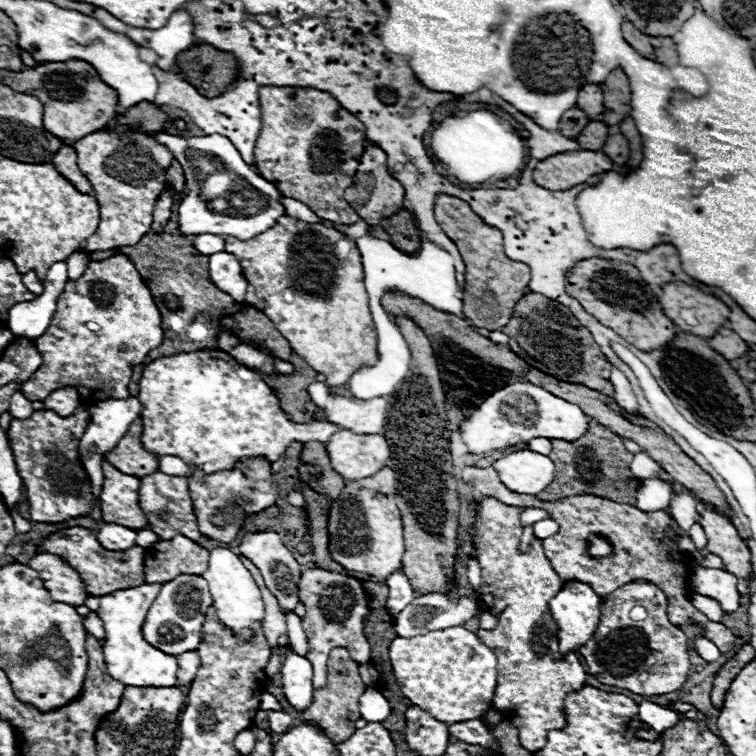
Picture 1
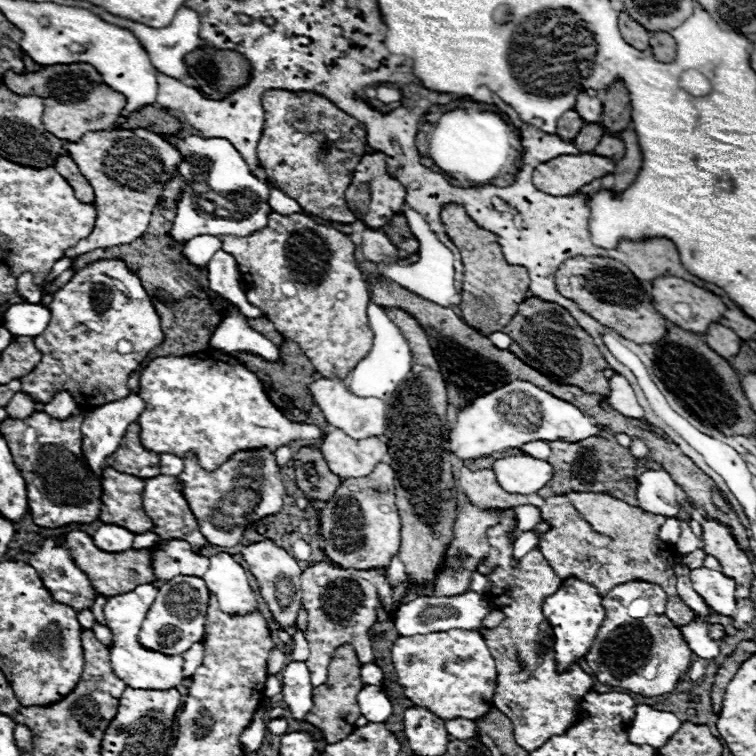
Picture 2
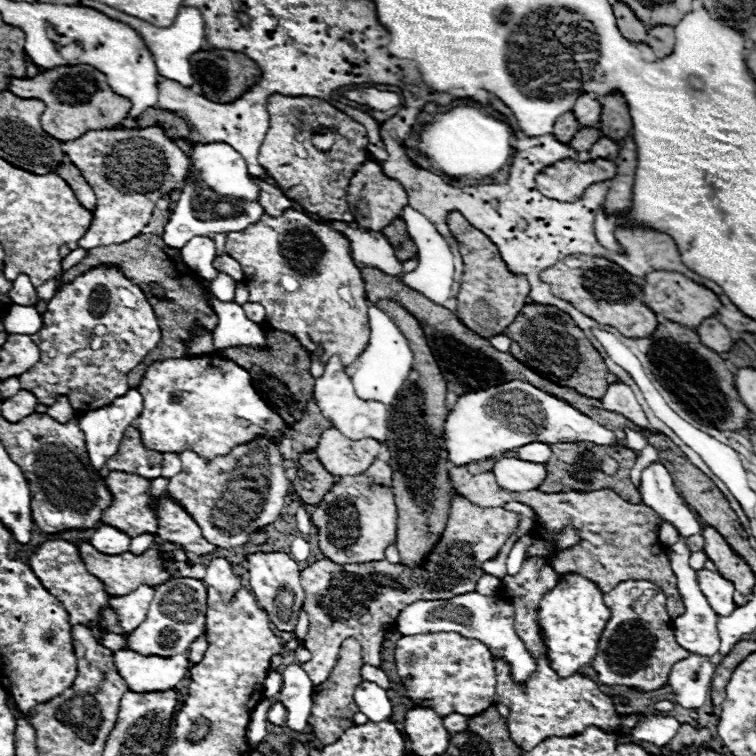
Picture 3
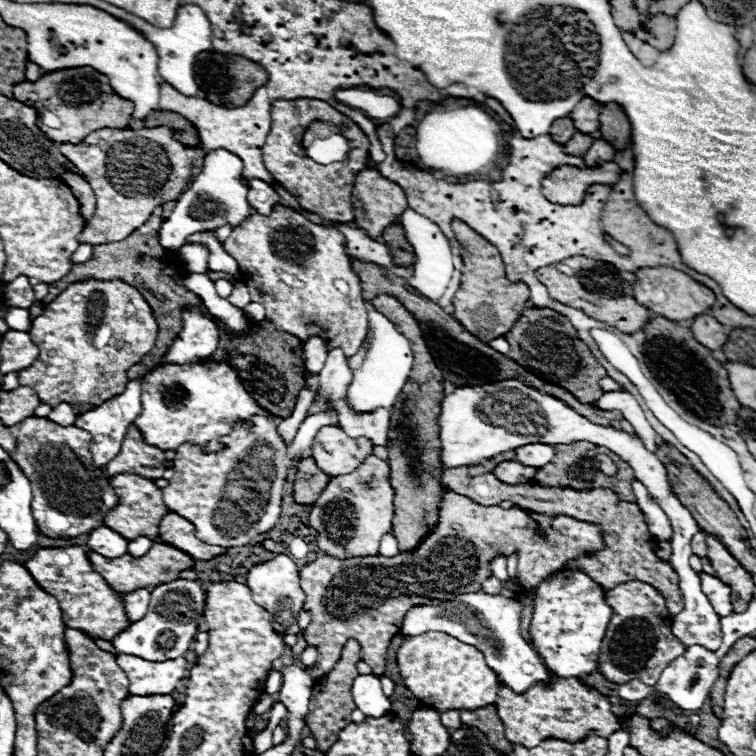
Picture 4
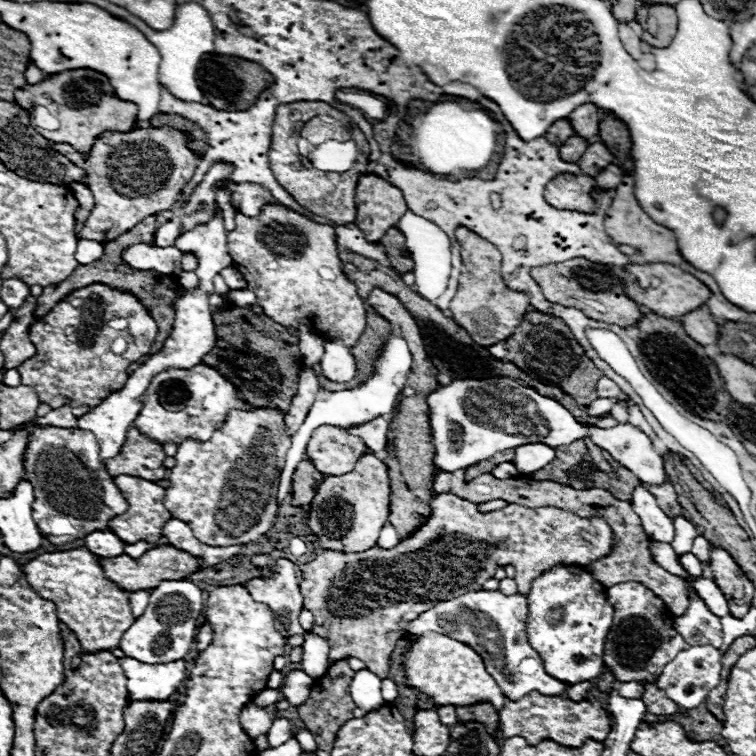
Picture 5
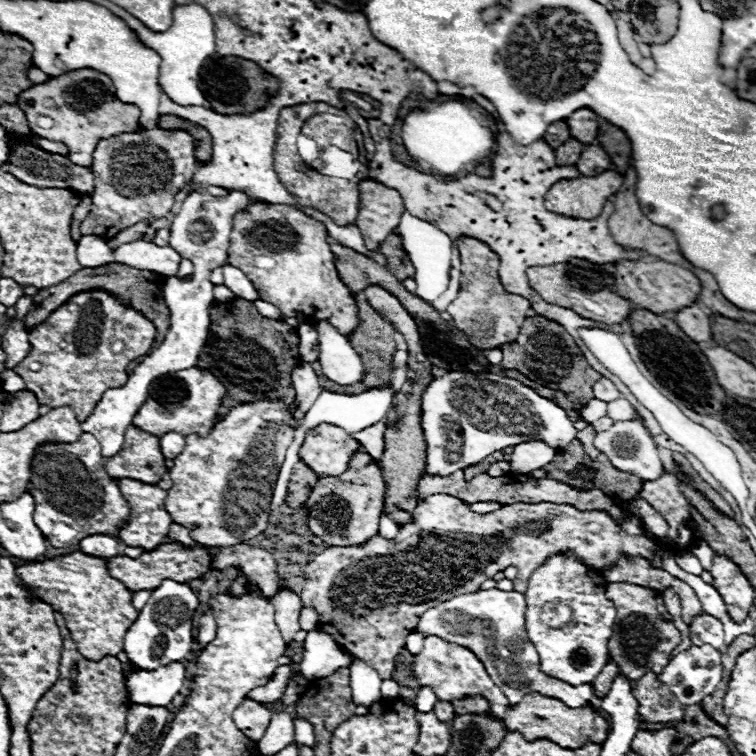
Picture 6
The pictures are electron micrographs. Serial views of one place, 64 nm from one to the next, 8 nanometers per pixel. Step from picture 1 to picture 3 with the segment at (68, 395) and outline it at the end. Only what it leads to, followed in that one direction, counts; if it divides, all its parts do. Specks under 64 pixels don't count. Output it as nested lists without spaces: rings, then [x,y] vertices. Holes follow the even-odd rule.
[[[58,398],[52,406],[48,406],[46,414],[48,414],[48,416],[52,416],[54,420],[60,420],[62,424],[76,416],[76,412],[72,410],[72,404],[68,402],[68,398]]]

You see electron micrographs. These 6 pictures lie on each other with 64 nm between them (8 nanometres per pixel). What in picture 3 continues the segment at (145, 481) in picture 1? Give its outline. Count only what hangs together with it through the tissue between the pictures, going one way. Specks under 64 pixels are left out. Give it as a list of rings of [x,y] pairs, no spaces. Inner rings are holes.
[[[162,476],[150,482],[150,496],[158,498],[158,506],[154,508],[158,516],[156,536],[160,536],[164,542],[174,542],[178,546],[184,546],[184,550],[194,552],[196,556],[212,552],[216,546],[212,546],[202,538],[194,518],[174,498],[166,494],[168,482],[170,480]]]

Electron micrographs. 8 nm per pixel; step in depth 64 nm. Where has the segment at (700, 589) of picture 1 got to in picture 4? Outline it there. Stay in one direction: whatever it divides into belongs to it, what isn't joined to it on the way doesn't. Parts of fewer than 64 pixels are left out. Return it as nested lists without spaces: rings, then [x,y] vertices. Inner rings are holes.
[[[706,572],[700,574],[700,582],[702,582],[702,592],[708,596],[716,614],[720,616],[732,614],[732,600],[730,600],[732,590],[728,588],[728,584],[722,582],[718,576],[712,576]]]

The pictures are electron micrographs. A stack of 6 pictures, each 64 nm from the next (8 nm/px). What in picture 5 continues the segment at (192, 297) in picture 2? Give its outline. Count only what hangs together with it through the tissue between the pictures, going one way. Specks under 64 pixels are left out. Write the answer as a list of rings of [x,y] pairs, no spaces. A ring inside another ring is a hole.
[[[148,216],[144,222],[140,222],[140,226],[136,226],[134,230],[126,232],[116,238],[116,242],[108,242],[104,244],[104,258],[92,262],[92,264],[86,264],[86,266],[78,266],[64,282],[56,284],[56,286],[48,286],[43,289],[42,296],[36,298],[36,318],[42,318],[46,316],[52,306],[56,306],[56,302],[60,302],[60,298],[64,298],[70,290],[74,288],[82,288],[82,286],[88,286],[88,284],[94,284],[94,282],[100,282],[100,284],[108,284],[108,286],[114,286],[114,288],[120,288],[120,290],[128,290],[132,294],[138,296],[140,302],[144,302],[146,310],[150,312],[150,316],[156,320],[158,324],[158,338],[152,346],[152,354],[156,354],[162,346],[164,346],[164,340],[168,338],[168,334],[172,332],[174,328],[174,316],[176,316],[176,310],[174,310],[174,300],[176,300],[176,282],[178,282],[178,276],[172,274],[172,278],[168,274],[160,274],[156,270],[136,270],[132,268],[130,264],[126,264],[122,260],[122,250],[128,248],[128,246],[134,246],[134,244],[150,244],[154,246],[154,230],[156,230],[156,216]],[[170,282],[172,282],[172,288],[170,288]]]

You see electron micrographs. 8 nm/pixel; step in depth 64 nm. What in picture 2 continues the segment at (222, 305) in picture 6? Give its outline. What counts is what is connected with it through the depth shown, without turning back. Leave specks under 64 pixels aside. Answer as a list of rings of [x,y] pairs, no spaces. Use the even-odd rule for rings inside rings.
[[[286,338],[286,344],[282,346],[280,350],[280,356],[284,360],[284,366],[282,364],[274,364],[274,362],[268,362],[264,360],[262,356],[256,356],[256,354],[250,354],[250,352],[234,352],[232,356],[236,356],[248,370],[252,370],[262,382],[264,382],[264,388],[266,392],[272,396],[272,402],[280,408],[280,412],[284,412],[292,422],[304,422],[310,412],[310,408],[314,406],[312,402],[312,396],[308,392],[308,386],[314,382],[314,366],[310,364],[310,360],[300,352],[300,348],[290,342]]]

